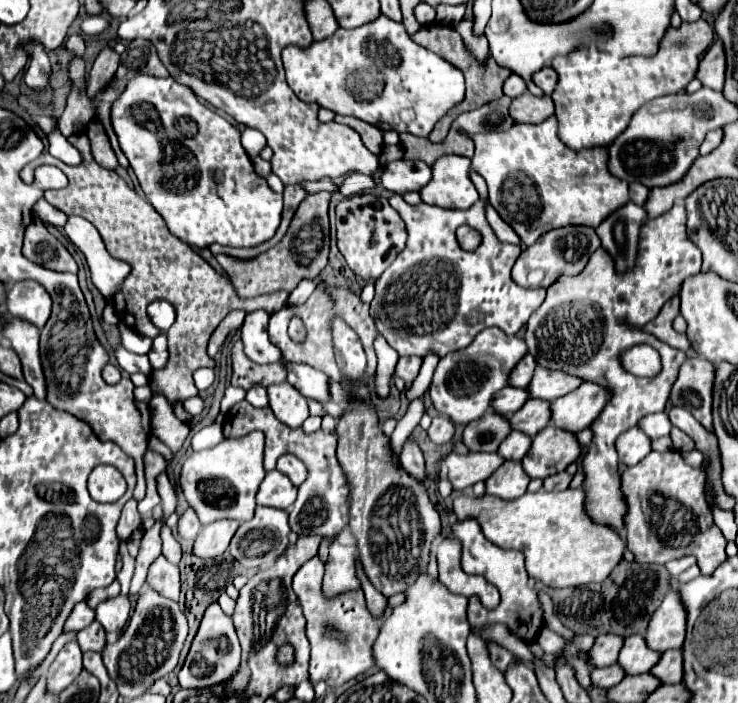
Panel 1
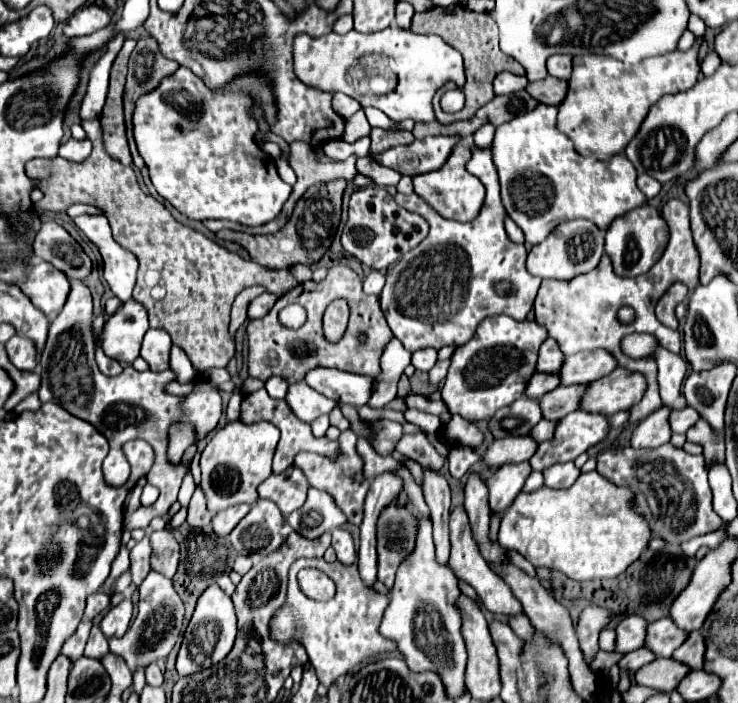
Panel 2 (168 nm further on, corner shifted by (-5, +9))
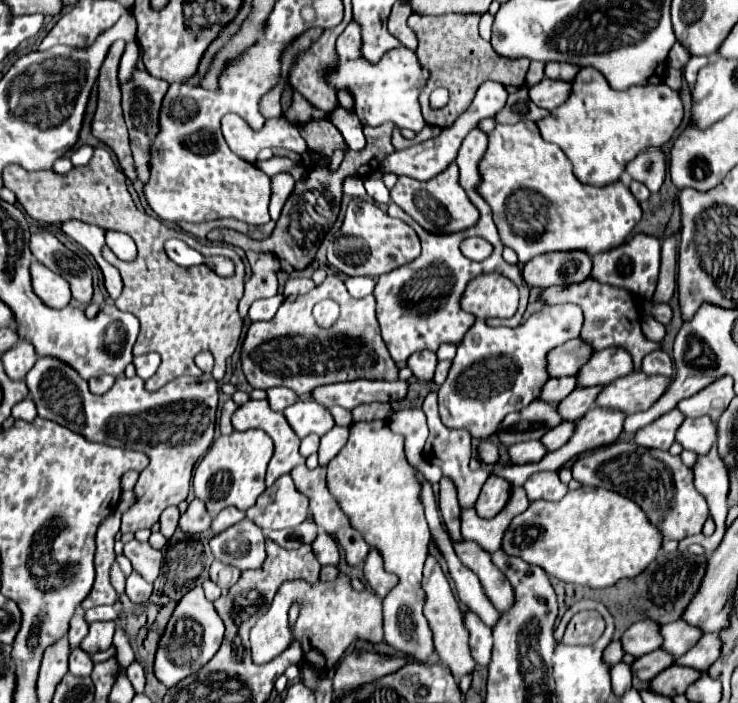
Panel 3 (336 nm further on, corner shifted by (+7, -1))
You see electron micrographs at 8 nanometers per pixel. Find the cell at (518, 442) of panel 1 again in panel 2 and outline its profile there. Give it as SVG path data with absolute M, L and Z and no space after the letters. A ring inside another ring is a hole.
M542 419L540 423L536 423L536 425L532 427L532 433L528 433L528 435L530 435L536 443L542 443L542 441L552 439L552 433L554 433L554 423Z

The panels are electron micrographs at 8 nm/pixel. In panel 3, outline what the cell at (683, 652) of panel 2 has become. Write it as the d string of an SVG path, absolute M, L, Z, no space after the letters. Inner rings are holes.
M706 633L686 655L676 659L676 665L688 665L698 671L708 671L708 667L720 657L722 643L718 633Z

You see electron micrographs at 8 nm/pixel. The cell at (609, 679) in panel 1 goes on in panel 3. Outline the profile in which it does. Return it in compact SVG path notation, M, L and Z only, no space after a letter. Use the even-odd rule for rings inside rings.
M658 649L658 651L652 651L648 655L642 655L634 661L632 669L634 669L634 675L640 677L640 681L648 683L652 681L658 673L662 673L664 669L668 669L670 665L674 665L676 657L674 655L668 655L668 651L664 649Z

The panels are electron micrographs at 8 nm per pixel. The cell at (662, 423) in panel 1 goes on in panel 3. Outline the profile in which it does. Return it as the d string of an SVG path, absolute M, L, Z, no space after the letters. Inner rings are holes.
M708 415L698 419L686 419L676 433L676 441L698 455L708 455L708 451L716 445L716 421Z

